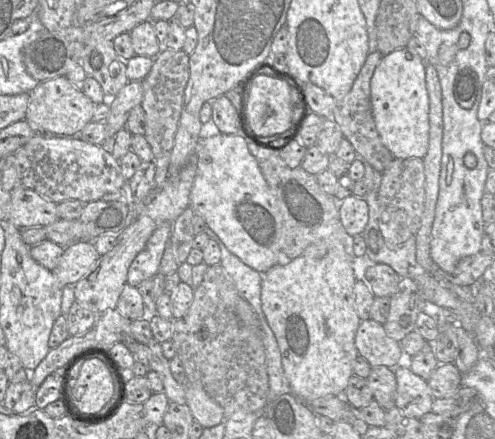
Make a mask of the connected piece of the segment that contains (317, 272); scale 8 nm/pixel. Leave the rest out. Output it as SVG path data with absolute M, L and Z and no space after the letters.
M323 239L311 244L302 255L286 265L277 264L262 274L261 303L267 322L281 352L289 389L299 400L308 403L327 395L343 396L359 353L355 335L361 319L354 305L356 279L352 258L337 239Z

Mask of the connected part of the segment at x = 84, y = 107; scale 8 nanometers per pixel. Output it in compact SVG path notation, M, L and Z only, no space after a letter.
M66 76L39 82L28 94L25 120L36 134L76 137L92 121L95 104L81 90L76 89Z

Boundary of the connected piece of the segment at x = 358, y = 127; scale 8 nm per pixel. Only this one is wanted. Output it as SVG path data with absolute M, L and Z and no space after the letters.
M379 51L369 53L350 91L342 99L335 99L336 105L333 112L334 121L340 127L344 137L353 145L358 158L362 158L368 162L380 173L382 173L394 159L394 156L381 141L371 107L370 80L382 57L383 55Z

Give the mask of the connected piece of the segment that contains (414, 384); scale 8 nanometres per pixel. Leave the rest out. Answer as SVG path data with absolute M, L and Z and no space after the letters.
M409 361L394 368L396 377L395 405L407 417L419 419L431 412L433 395L426 380L414 374L409 368Z

